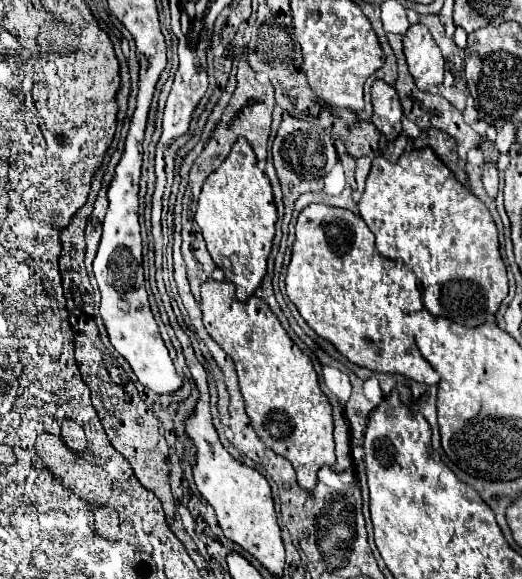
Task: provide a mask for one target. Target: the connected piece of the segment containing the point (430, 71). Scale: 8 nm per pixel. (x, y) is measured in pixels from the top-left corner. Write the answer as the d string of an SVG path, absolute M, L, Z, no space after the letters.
M412 24L406 30L402 44L408 70L416 86L426 92L432 86L438 86L444 78L444 58L430 30L424 24Z

